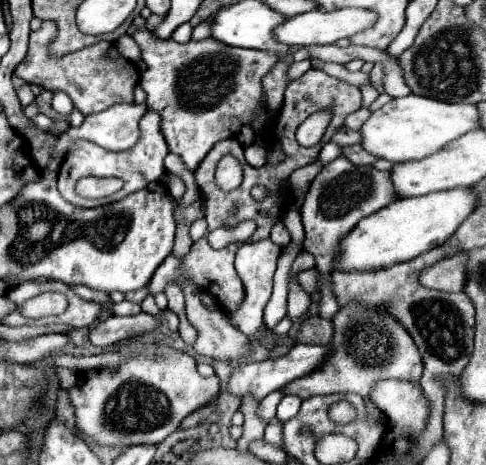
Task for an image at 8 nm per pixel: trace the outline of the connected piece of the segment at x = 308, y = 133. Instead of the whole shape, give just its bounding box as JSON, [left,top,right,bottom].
[296,110,331,147]

